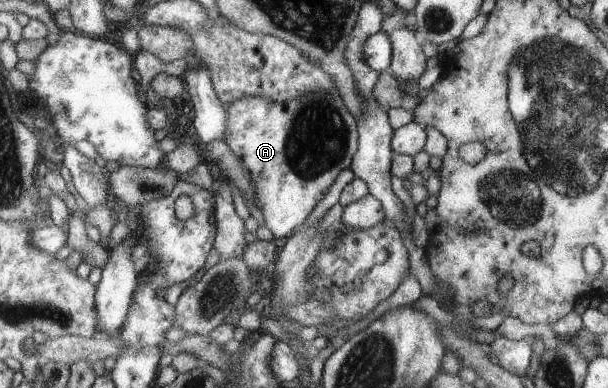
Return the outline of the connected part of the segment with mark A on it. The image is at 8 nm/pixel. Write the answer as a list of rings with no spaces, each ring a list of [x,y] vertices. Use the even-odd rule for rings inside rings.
[[[312,92],[288,102],[272,102],[266,96],[246,96],[234,102],[228,110],[225,142],[256,182],[258,202],[255,206],[261,210],[265,226],[273,233],[274,239],[288,239],[328,194],[336,178],[346,168],[351,169],[358,152],[359,134],[357,119],[341,96],[336,92]]]

